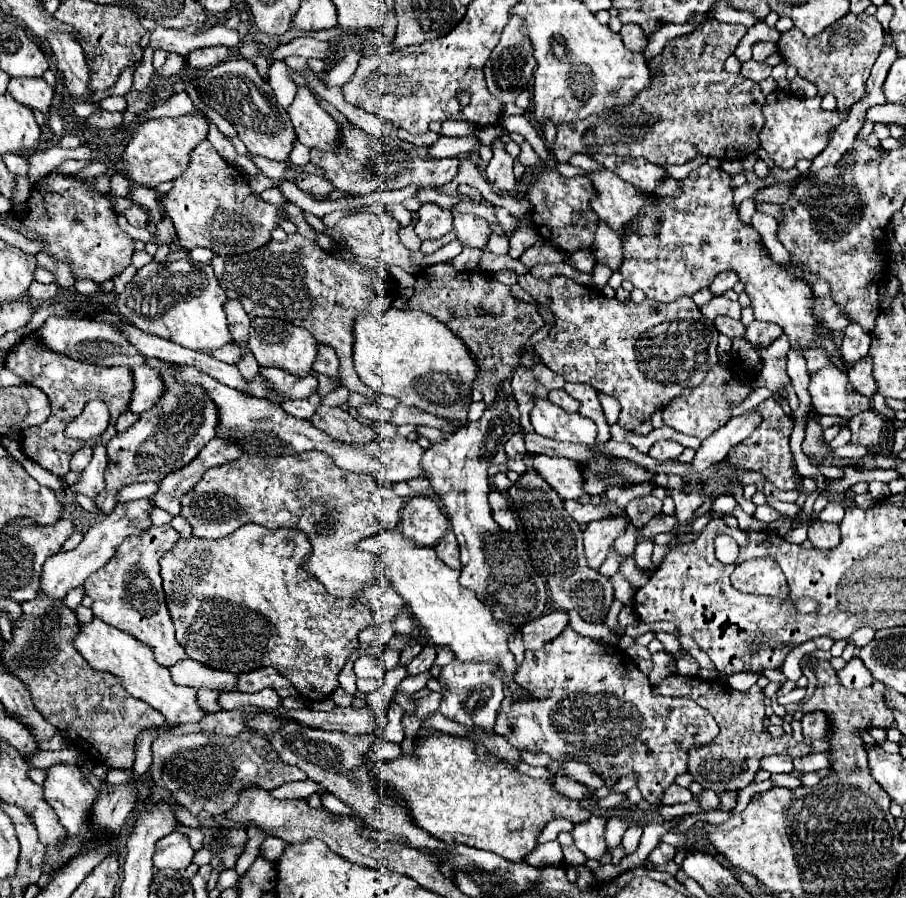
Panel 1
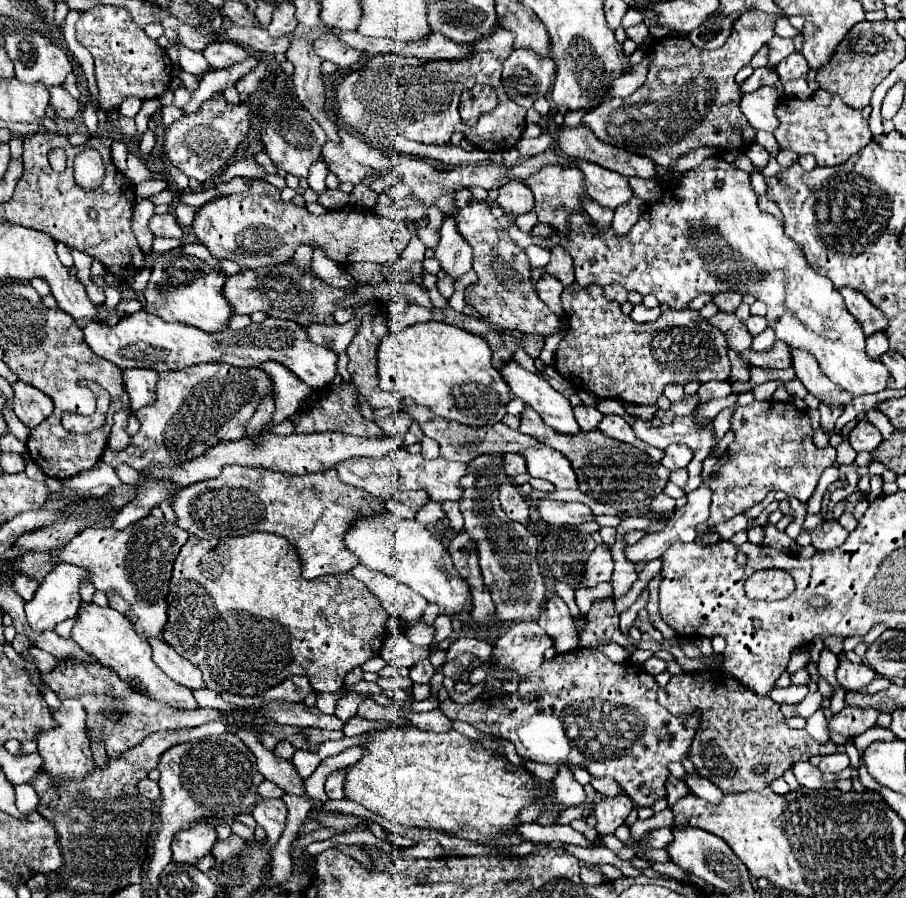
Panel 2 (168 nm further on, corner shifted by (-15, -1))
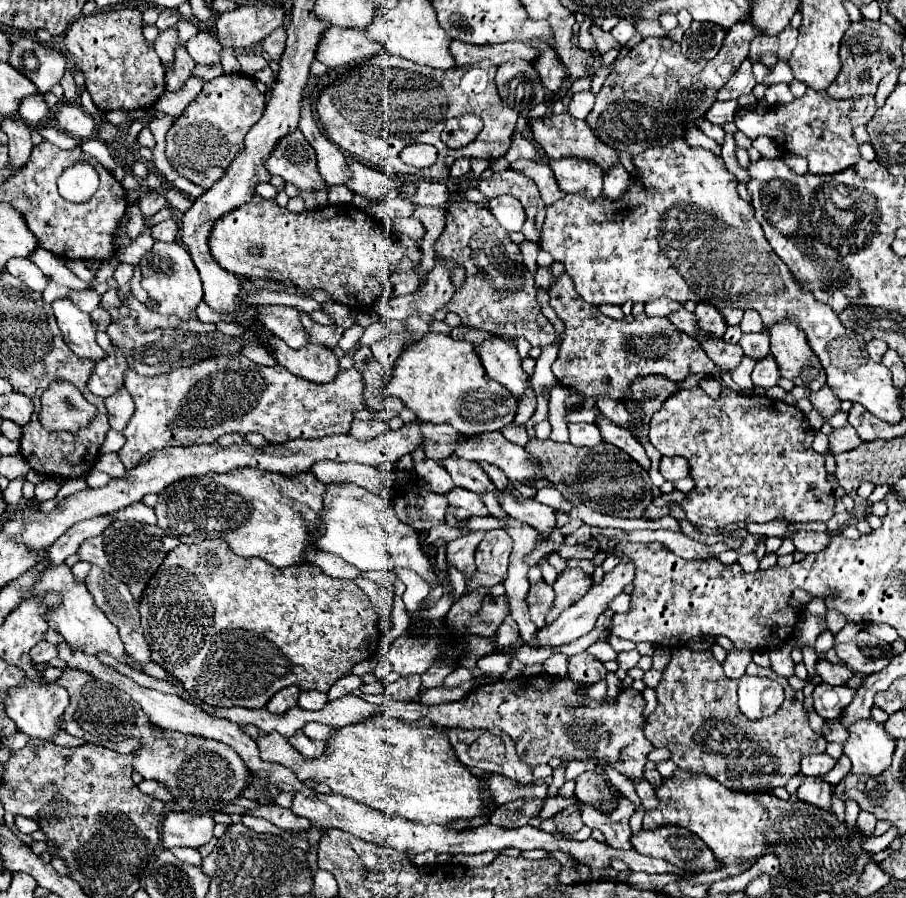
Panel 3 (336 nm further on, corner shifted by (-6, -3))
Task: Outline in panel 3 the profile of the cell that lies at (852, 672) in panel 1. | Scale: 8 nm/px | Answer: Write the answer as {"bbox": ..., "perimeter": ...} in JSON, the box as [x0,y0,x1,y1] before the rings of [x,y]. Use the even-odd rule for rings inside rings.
{"bbox":[816,660,854,686],"perimeter":[[[818,660],[816,662],[816,672],[830,686],[842,686],[854,676],[852,670],[846,668],[846,664],[830,664],[826,660]]]}

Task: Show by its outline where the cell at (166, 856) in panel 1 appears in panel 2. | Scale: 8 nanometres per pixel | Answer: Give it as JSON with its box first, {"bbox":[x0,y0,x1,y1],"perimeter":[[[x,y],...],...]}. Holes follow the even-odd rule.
{"bbox":[171,822,217,866],"perimeter":[[[205,822],[181,830],[175,836],[175,842],[171,844],[173,862],[189,864],[189,866],[197,864],[203,856],[209,854],[215,840],[217,840],[217,834],[215,834],[213,826],[205,824]]]}

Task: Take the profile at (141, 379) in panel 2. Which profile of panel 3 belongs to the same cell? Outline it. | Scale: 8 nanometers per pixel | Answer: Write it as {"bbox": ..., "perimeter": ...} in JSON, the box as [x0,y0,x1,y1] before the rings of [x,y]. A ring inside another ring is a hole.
{"bbox":[88,334,128,398],"perimeter":[[[96,334],[96,342],[108,352],[108,356],[96,364],[88,380],[88,388],[92,394],[100,398],[108,398],[124,384],[124,370],[128,368],[128,364],[122,352],[114,352],[108,334]]]}

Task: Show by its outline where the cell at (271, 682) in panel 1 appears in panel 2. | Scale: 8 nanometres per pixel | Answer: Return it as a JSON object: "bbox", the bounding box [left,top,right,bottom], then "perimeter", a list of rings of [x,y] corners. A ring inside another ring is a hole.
{"bbox":[265,676,315,702],"perimeter":[[[291,676],[281,684],[265,690],[265,700],[289,700],[289,702],[303,702],[305,696],[313,694],[315,690],[309,684],[307,676]]]}

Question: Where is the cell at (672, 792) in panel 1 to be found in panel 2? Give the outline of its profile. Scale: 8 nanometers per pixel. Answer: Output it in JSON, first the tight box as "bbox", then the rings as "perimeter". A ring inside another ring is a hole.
{"bbox":[667,776,691,806],"perimeter":[[[671,776],[667,780],[667,804],[669,806],[675,806],[675,802],[687,794],[691,794],[691,788],[683,780],[679,780],[675,776]]]}

